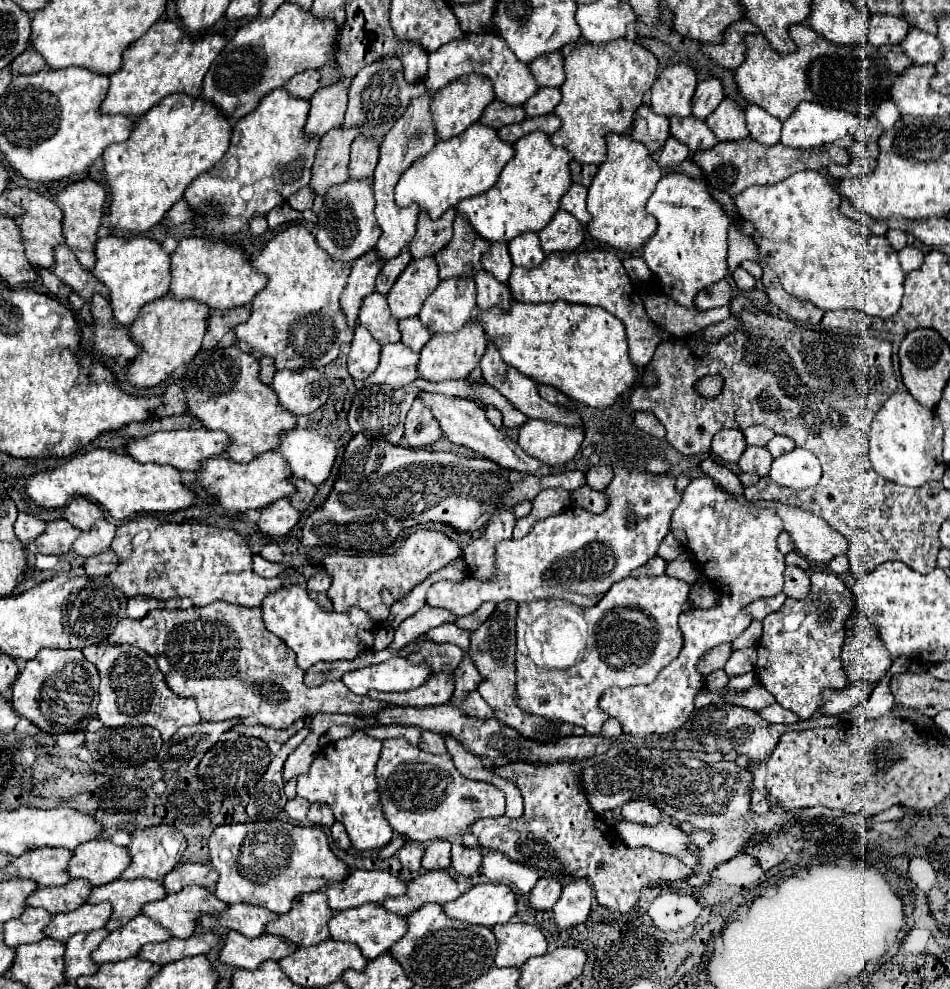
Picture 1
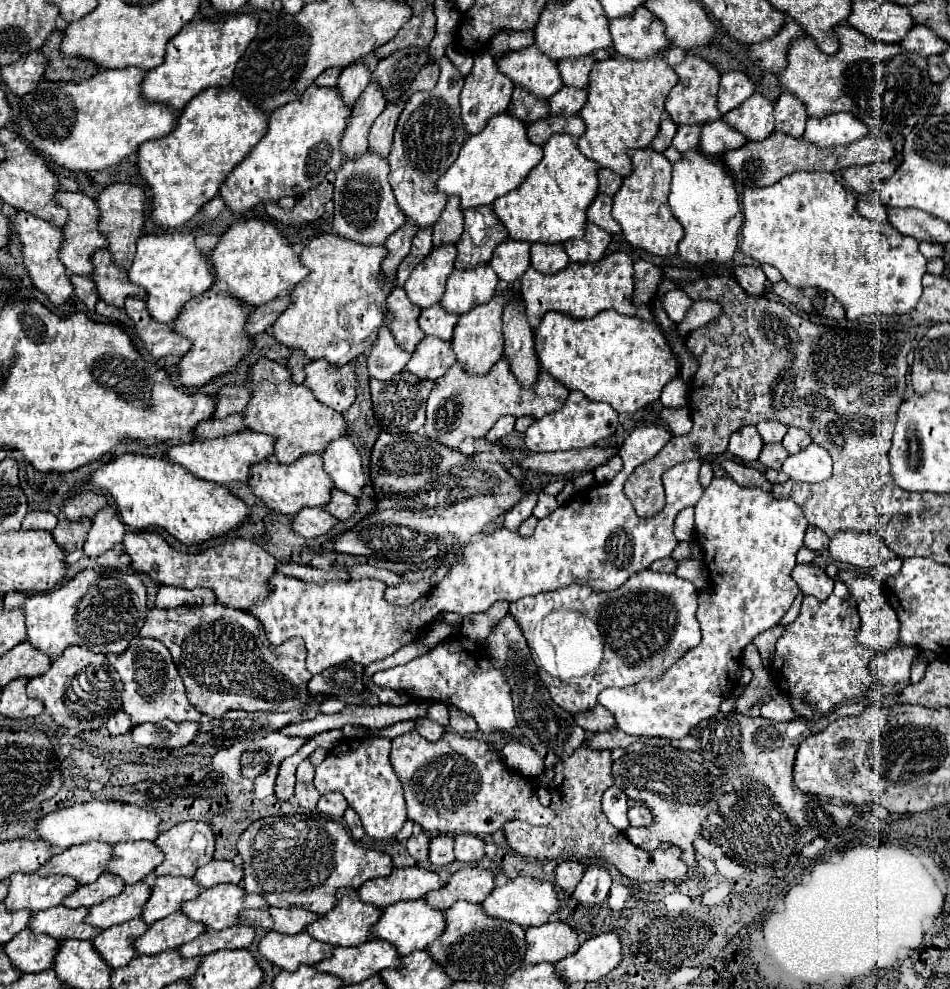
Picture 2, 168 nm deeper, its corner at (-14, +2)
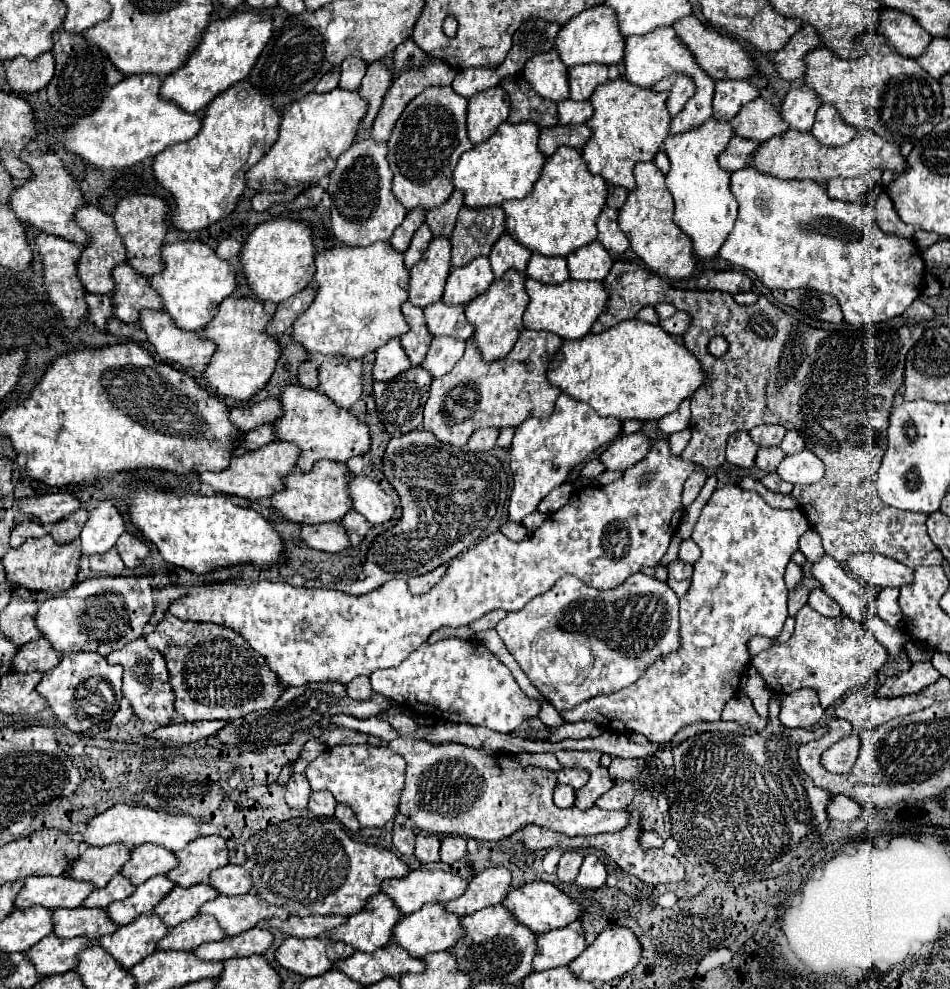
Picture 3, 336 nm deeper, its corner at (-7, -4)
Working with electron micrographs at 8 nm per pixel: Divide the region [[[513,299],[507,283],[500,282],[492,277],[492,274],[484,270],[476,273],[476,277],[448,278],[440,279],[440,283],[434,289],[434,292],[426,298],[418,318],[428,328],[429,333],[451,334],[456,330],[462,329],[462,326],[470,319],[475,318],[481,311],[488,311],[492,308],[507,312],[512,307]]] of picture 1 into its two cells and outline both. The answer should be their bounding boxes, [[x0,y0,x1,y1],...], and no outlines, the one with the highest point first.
[[475,270,513,312],[418,277,478,334]]

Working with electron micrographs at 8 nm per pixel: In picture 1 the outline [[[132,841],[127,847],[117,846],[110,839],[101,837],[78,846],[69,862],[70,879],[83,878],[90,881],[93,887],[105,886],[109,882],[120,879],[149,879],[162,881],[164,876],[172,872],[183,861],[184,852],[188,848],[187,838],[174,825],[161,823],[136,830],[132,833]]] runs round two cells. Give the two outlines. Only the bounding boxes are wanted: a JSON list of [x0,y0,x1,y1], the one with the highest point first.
[[121,823,188,881],[69,837,132,887]]

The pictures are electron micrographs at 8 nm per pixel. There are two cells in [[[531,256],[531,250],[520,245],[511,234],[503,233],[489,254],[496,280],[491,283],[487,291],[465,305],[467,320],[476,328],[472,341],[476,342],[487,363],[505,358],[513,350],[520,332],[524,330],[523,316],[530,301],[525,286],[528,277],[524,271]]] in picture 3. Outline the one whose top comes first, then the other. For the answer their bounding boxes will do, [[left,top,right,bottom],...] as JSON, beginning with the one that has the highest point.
[[489,233,531,279],[465,270,530,363]]

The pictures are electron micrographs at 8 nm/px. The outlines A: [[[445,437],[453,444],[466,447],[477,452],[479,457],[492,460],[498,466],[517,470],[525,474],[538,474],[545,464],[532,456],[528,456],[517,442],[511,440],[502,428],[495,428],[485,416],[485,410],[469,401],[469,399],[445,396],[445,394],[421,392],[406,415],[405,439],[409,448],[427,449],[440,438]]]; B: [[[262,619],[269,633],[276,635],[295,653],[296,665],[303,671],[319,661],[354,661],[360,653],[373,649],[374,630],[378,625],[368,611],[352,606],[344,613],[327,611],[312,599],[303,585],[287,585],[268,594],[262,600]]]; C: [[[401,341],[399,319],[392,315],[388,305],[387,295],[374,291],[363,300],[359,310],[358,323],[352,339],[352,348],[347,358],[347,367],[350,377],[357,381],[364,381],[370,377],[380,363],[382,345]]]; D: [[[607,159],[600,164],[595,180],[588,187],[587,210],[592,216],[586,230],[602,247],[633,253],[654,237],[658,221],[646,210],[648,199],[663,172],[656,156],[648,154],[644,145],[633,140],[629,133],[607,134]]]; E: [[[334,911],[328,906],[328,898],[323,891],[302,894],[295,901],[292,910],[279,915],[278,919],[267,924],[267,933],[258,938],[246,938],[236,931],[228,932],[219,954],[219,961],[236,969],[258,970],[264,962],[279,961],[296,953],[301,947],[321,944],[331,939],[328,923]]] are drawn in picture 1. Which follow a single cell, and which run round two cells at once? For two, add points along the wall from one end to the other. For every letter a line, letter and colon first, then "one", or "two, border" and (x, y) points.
A: two, border (417, 396), (430, 408), (444, 436)
B: one
C: two, border (358, 322), (369, 333), (381, 345)
D: one
E: two, border (267, 933), (271, 932), (275, 935), (282, 935), (289, 941), (301, 946)

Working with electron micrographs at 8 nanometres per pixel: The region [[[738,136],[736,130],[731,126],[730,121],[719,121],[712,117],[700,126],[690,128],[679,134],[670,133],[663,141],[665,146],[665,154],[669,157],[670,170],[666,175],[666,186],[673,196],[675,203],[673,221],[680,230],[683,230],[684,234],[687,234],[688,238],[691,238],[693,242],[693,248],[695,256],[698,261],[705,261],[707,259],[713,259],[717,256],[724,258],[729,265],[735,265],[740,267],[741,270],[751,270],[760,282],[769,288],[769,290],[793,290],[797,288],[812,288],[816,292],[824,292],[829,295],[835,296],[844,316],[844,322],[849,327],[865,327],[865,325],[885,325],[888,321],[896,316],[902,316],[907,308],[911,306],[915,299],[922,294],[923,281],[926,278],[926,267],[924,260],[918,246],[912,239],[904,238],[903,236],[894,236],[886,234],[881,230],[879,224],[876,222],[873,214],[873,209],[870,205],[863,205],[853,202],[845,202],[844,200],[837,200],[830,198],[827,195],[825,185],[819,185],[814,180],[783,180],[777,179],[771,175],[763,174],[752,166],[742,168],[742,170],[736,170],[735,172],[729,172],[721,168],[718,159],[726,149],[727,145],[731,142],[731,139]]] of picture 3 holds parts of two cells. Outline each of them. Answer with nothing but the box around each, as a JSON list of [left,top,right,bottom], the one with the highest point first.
[[662,117,738,262],[718,166,927,328]]

